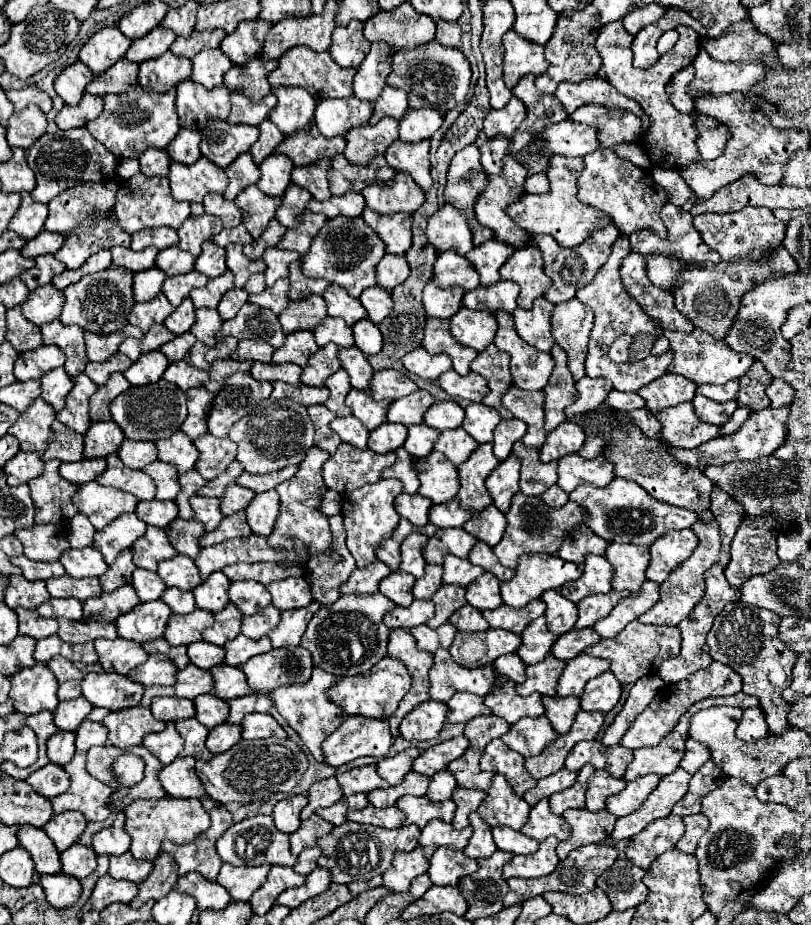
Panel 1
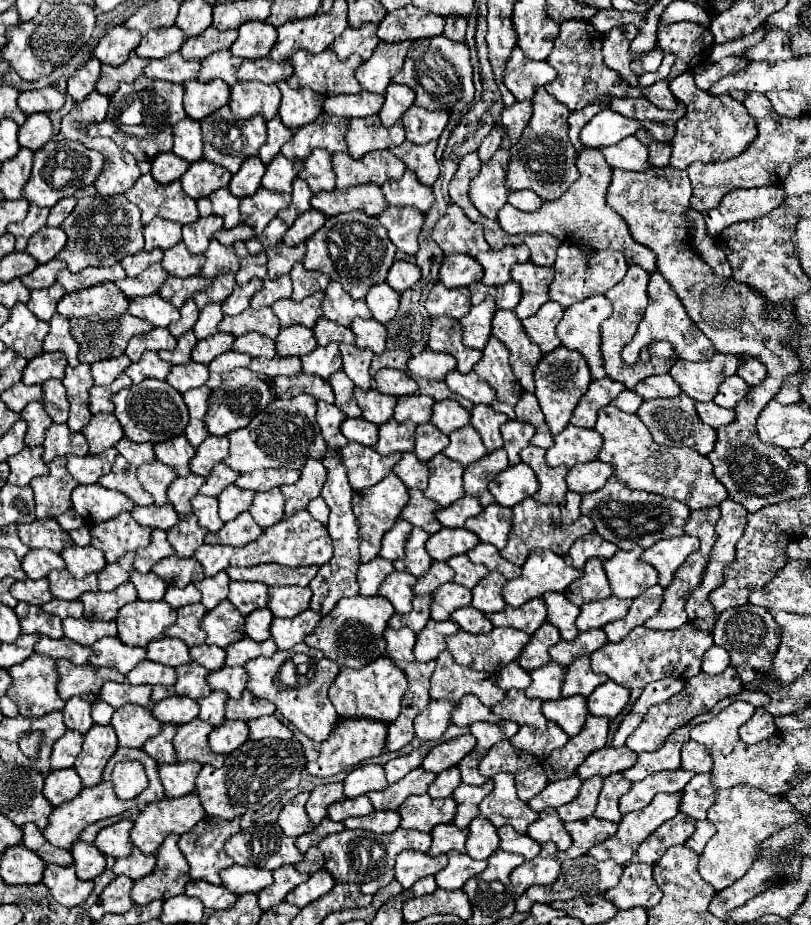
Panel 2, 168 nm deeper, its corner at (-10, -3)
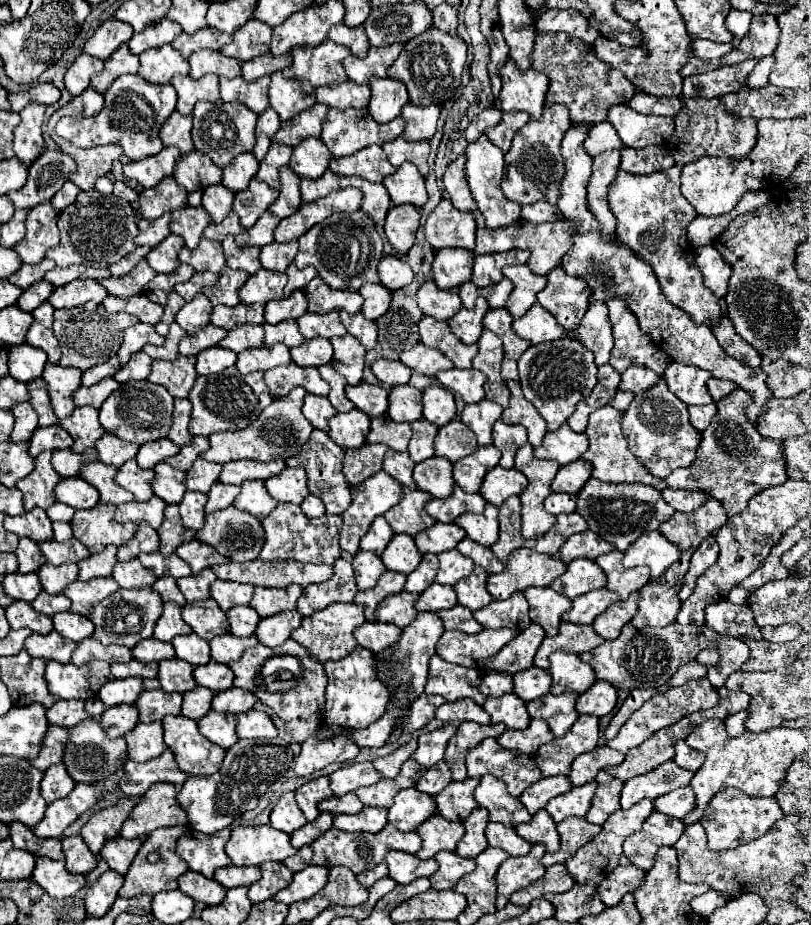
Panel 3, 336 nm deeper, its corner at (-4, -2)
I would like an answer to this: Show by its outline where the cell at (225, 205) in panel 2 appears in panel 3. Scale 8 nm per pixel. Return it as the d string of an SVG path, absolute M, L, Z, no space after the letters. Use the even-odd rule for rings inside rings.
M215 184L203 190L203 208L213 216L213 222L221 222L231 212L235 194L231 190L225 190L225 186Z

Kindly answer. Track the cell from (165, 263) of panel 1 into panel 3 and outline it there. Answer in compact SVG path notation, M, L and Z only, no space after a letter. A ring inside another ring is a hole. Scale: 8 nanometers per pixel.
M169 234L159 246L155 246L149 254L147 254L147 262L149 266L159 272L159 274L171 274L173 270L177 270L177 266L181 264L177 254L181 252L183 248L183 238L181 236L175 236L175 234Z

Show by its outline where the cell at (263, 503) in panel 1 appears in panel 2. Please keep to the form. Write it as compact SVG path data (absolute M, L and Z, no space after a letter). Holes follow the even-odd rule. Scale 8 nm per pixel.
M273 487L269 491L255 493L255 499L253 499L251 507L249 507L249 513L253 515L257 525L263 527L263 529L279 523L279 519L283 519L283 495L281 495L281 489Z

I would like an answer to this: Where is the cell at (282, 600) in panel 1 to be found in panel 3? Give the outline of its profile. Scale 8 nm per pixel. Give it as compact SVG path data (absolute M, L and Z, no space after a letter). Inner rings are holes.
M301 586L289 588L255 588L251 598L251 608L257 610L259 616L273 616L283 610L295 610L295 602L301 596Z

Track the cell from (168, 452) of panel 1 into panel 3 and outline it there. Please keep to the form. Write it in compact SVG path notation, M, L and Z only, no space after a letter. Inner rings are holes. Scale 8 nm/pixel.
M169 438L165 440L157 440L157 442L149 442L149 444L143 444L139 448L139 454L137 454L137 464L143 468L143 470L153 470L157 466L157 462L163 462L165 458L173 456L179 452L179 446L169 442Z

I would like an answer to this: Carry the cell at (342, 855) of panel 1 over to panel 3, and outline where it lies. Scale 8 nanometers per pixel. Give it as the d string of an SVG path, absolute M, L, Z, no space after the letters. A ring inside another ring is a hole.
M385 826L381 832L371 834L371 832L343 832L337 828L327 830L321 838L317 838L313 844L313 864L333 868L333 866L347 866L353 870L353 874L361 874L369 868L375 868L385 860L385 854L391 850L403 850L409 854L417 854L421 848L421 836L417 832L401 832L393 826Z

